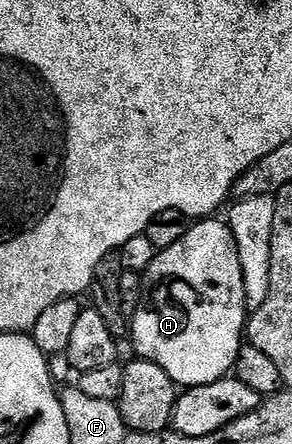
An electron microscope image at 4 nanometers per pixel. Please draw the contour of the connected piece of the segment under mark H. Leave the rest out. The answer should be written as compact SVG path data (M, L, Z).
M219 219L196 220L192 224L191 229L185 231L183 238L177 239L177 243L173 243L173 247L165 247L156 252L153 263L147 268L145 274L145 296L143 304L140 305L137 315L130 322L129 337L130 340L135 340L135 349L139 352L136 354L144 361L157 363L161 367L161 371L165 371L165 375L169 375L169 379L173 379L176 386L179 387L213 383L228 376L234 370L239 350L245 344L245 330L249 320L249 310L247 308L247 300L245 299L245 279L241 275L241 259L237 255L237 243L233 239L233 231L230 224L226 220L215 220Z

